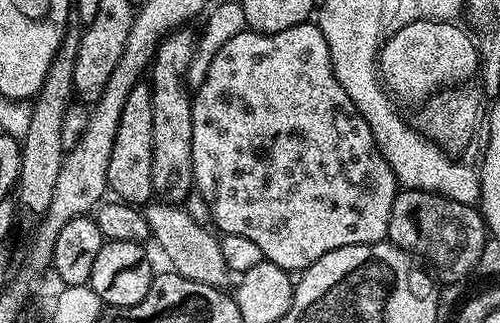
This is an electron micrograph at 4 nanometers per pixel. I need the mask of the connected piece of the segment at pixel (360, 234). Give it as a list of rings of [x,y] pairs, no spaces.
[[[306,21],[291,29],[283,29],[279,33],[264,35],[262,31],[246,29],[215,53],[215,61],[211,61],[211,69],[207,69],[207,81],[199,85],[191,95],[193,112],[191,113],[191,157],[193,158],[193,186],[196,194],[201,195],[209,215],[213,218],[212,226],[221,235],[238,235],[248,237],[259,245],[262,260],[279,265],[284,271],[300,273],[310,267],[319,257],[328,251],[343,249],[347,245],[360,243],[380,243],[388,236],[391,205],[395,201],[399,184],[391,165],[386,161],[381,150],[373,141],[373,134],[359,109],[355,109],[355,101],[347,97],[347,89],[339,85],[335,77],[335,69],[331,65],[331,53],[327,45],[327,37],[323,37],[316,22]]]

